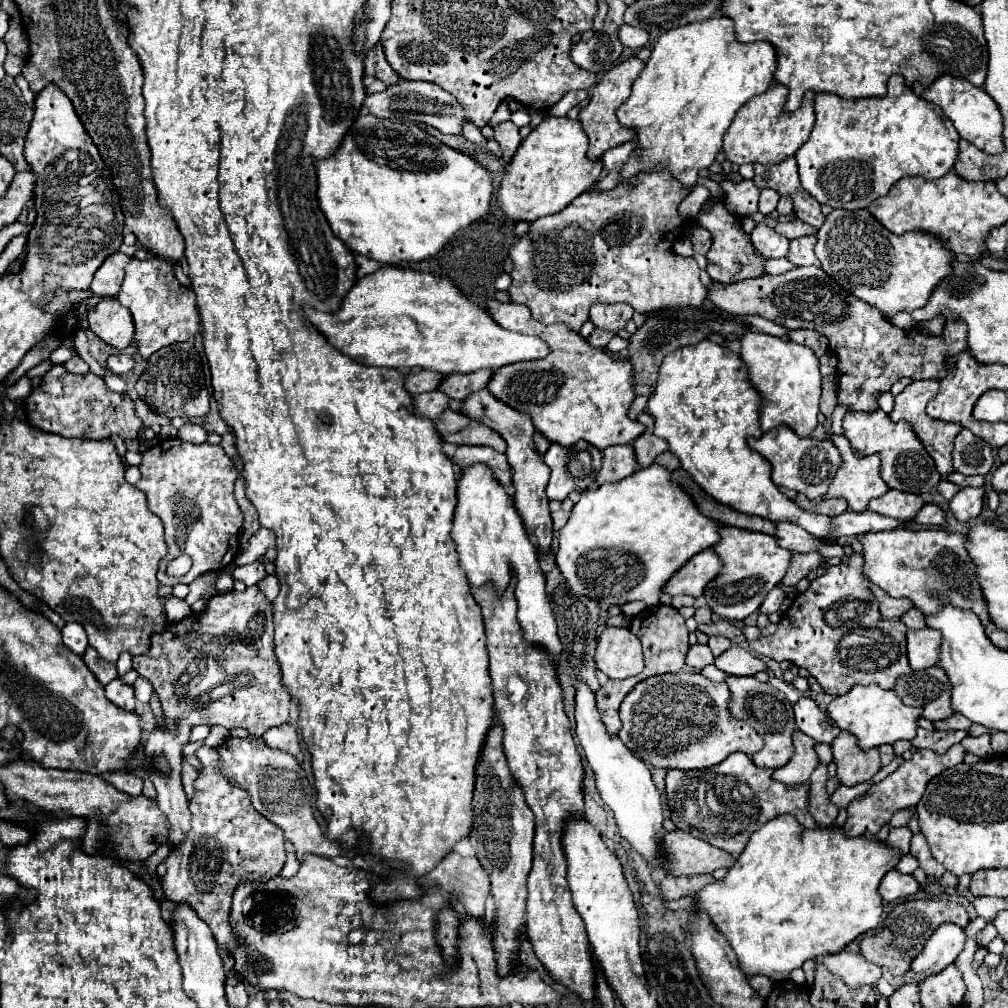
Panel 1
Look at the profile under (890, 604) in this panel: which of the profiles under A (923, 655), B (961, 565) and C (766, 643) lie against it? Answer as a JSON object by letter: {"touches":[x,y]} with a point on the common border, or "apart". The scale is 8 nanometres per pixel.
{"A":"apart","B":{"touches":[891,595]},"C":{"touches":[879,606]}}

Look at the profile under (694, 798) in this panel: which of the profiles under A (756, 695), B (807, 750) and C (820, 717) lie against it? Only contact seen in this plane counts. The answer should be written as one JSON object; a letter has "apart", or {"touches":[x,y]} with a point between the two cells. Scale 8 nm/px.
{"A":{"touches":[760,765]},"B":{"touches":[784,783]},"C":"apart"}

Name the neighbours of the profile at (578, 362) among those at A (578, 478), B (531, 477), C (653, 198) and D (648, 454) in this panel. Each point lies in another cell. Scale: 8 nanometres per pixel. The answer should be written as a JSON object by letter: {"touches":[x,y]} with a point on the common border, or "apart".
{"A":{"touches":[578,441]},"B":{"touches":[530,418]},"C":{"touches":[540,321]},"D":{"touches":[638,437]}}

